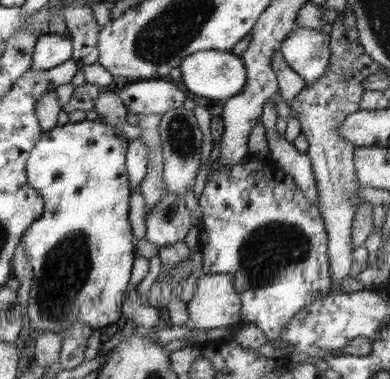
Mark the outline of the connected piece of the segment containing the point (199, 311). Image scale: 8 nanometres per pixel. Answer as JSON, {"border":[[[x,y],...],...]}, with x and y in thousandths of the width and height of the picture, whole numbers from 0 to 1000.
{"border":[[[521,720],[503,744],[500,781],[477,802],[482,858],[541,871],[615,852],[615,781],[582,723]]]}

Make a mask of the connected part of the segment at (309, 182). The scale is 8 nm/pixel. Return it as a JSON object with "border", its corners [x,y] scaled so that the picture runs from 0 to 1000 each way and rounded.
{"border":[[[690,264],[677,277],[669,319],[682,340],[692,414],[713,443],[723,443],[751,470],[751,480],[779,504],[785,522],[813,544],[815,499],[792,409],[769,401],[715,354],[708,338],[713,306],[710,282],[697,264]]]}

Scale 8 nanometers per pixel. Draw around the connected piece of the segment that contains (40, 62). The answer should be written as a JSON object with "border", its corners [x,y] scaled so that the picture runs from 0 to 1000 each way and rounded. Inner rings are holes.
{"border":[[[103,92],[85,127],[82,174],[87,187],[128,185],[179,158],[187,145],[187,116],[177,92]]]}

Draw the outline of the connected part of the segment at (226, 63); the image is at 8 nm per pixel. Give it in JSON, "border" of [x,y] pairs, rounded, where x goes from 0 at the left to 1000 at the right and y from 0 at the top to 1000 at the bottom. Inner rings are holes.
{"border":[[[521,132],[485,142],[459,169],[464,227],[485,251],[526,253],[541,264],[582,266],[613,251],[633,214],[633,187],[621,153],[595,135]]]}

